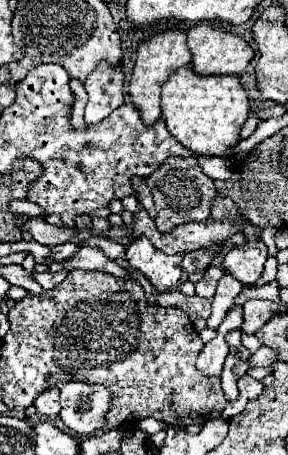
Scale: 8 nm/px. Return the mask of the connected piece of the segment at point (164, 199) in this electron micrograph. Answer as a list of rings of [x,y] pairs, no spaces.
[[[168,158],[160,170],[156,170],[152,176],[146,178],[152,196],[156,200],[156,228],[164,234],[172,232],[176,226],[188,224],[188,222],[202,222],[210,216],[210,206],[216,196],[214,182],[202,172],[198,166],[198,158]]]

